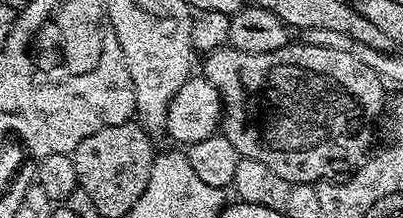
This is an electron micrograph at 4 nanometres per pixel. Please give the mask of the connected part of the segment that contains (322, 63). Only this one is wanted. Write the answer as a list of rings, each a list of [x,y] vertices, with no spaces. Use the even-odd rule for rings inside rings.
[[[226,44],[220,50],[213,50],[210,54],[204,55],[203,62],[205,62],[204,78],[221,94],[223,117],[220,129],[227,136],[227,140],[231,140],[231,144],[235,144],[235,148],[241,153],[243,158],[259,160],[259,164],[267,164],[267,168],[271,168],[276,174],[283,176],[283,180],[287,180],[290,184],[298,182],[316,184],[348,176],[364,164],[367,155],[374,149],[373,125],[380,120],[381,114],[383,118],[387,110],[387,98],[385,102],[386,83],[380,74],[363,64],[362,61],[357,60],[355,56],[351,56],[351,52],[339,52],[338,49],[311,47],[302,44],[290,44],[279,48],[275,52],[264,54],[263,52],[239,52]]]

